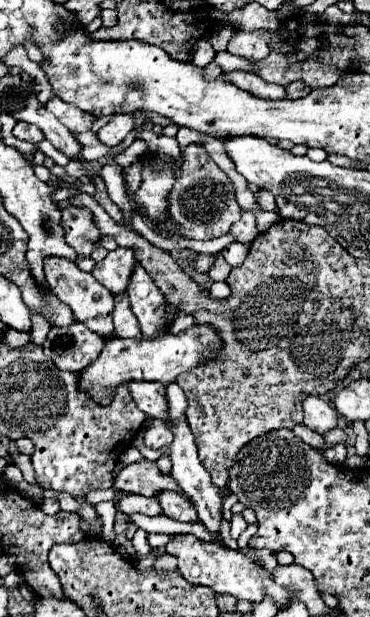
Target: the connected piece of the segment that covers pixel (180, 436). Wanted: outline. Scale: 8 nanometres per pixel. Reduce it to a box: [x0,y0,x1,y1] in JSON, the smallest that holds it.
[162,383,222,531]

